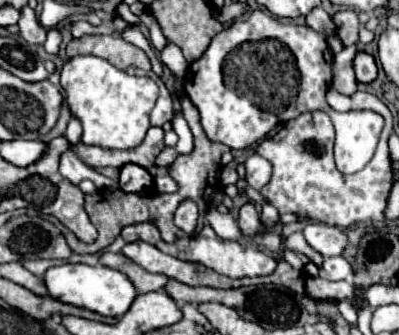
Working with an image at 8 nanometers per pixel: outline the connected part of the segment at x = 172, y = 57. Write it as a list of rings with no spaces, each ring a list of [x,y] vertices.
[[[167,43],[165,45],[165,49],[161,51],[161,61],[171,69],[171,73],[175,73],[179,77],[183,77],[187,67],[189,67],[189,63],[185,61],[181,49],[175,43]]]

